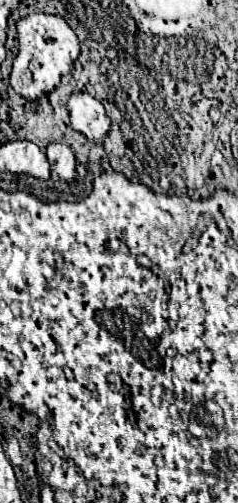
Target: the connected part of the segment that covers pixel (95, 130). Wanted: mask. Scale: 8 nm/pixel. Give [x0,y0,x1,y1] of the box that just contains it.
[68,93,110,141]

